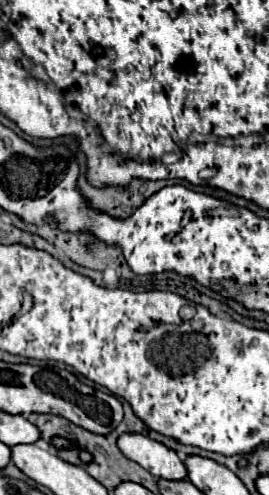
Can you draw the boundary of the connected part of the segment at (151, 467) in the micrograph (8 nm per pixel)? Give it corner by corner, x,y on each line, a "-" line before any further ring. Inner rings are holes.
122,433
118,439
118,447
128,459
148,469
154,477
164,477
164,479
186,477
186,467
180,461
180,457
166,445
154,439
148,439
146,435

